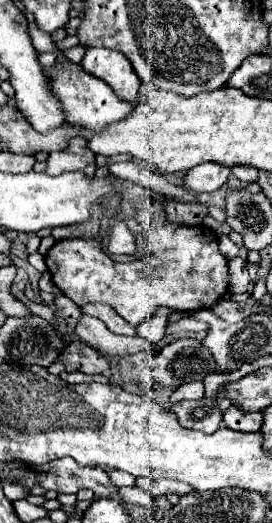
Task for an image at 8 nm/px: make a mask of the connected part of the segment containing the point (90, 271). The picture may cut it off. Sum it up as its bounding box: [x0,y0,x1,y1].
[46,198,228,326]

